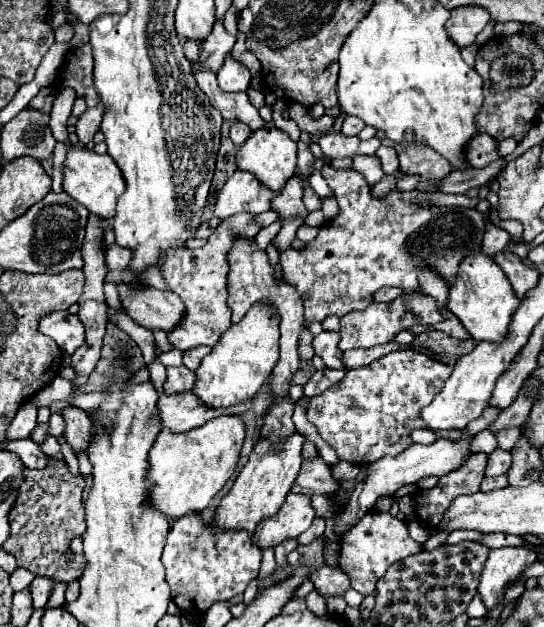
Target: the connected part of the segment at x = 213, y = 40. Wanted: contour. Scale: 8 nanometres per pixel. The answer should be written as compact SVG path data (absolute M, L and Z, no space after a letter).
M216 19L212 33L202 43L202 63L198 67L194 67L192 71L196 73L198 69L210 69L216 73L222 67L224 57L230 53L234 43L236 43L236 37L232 37L224 29L224 21Z

